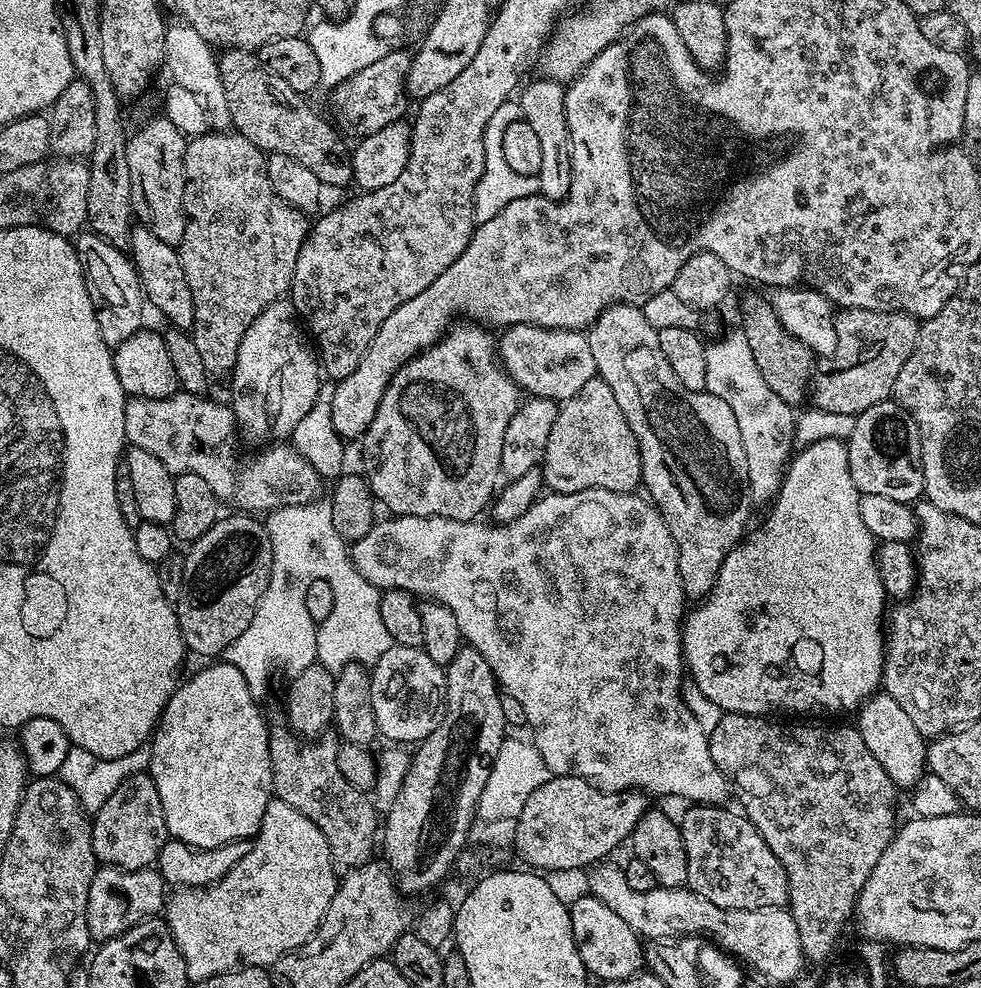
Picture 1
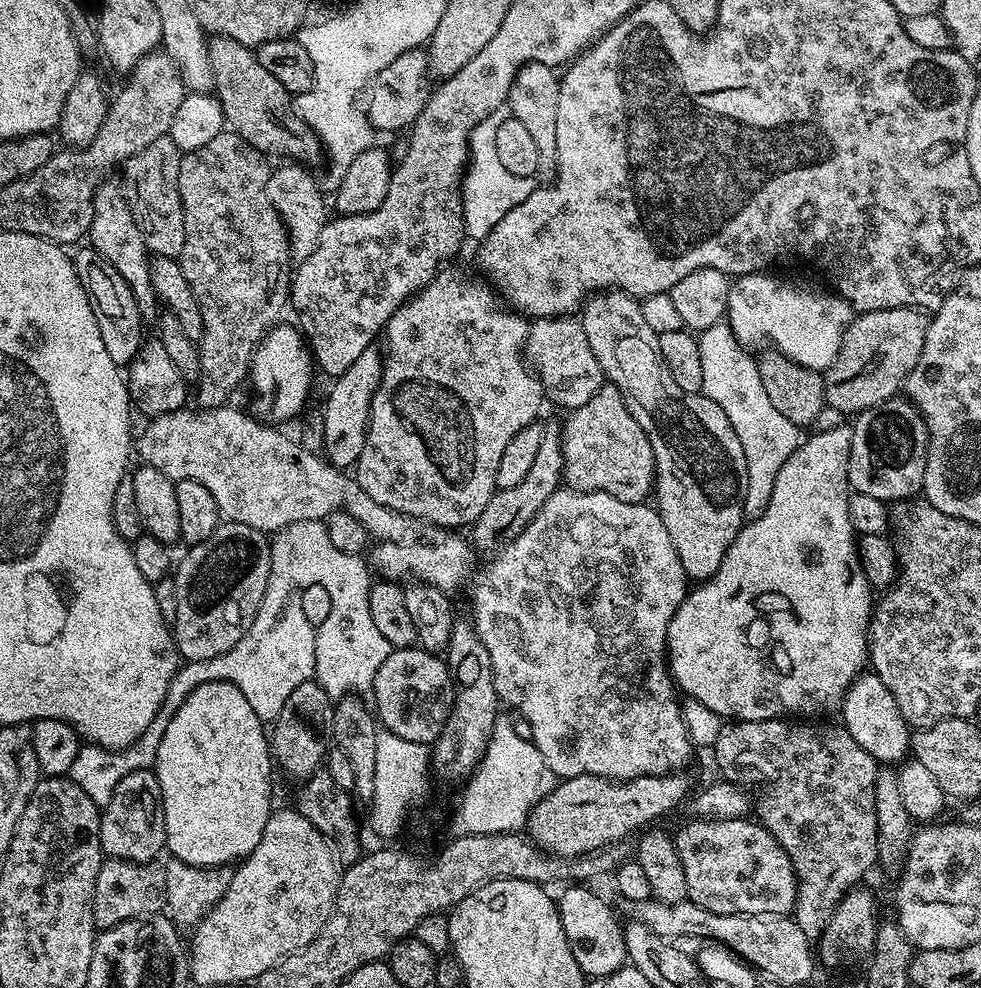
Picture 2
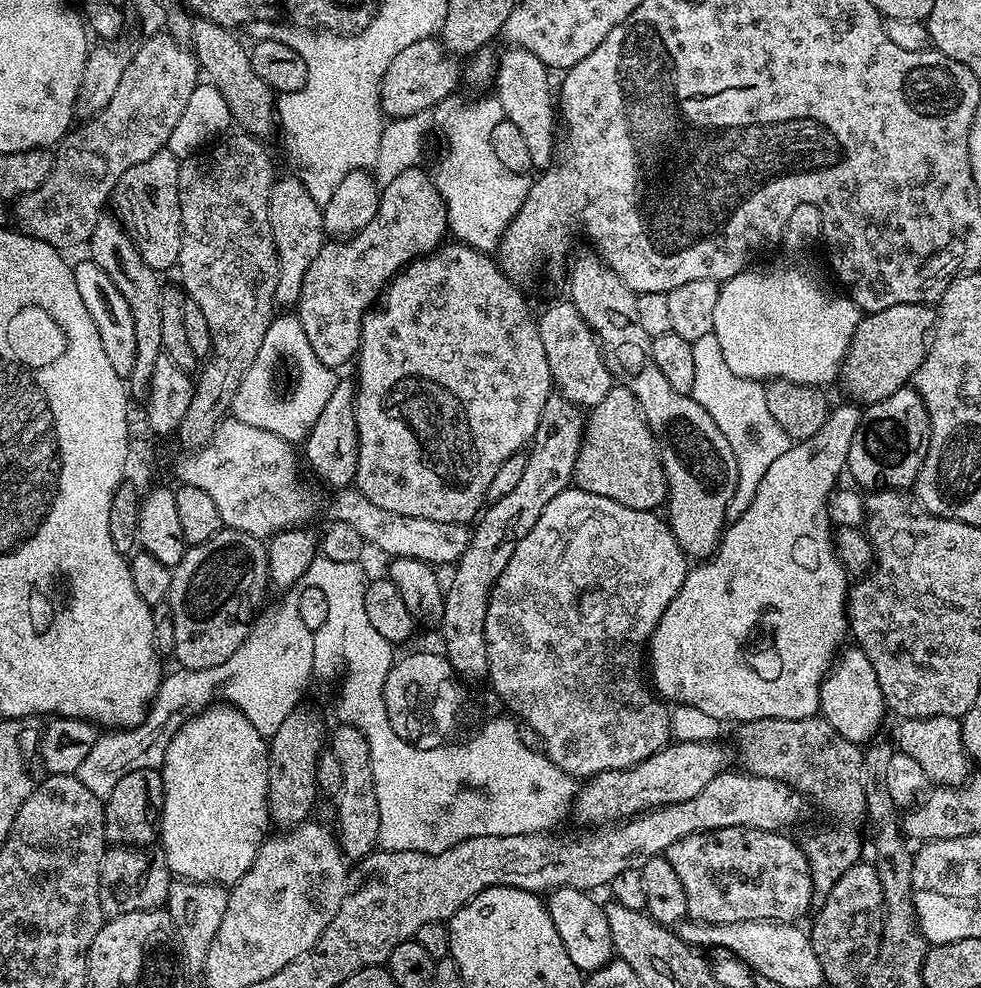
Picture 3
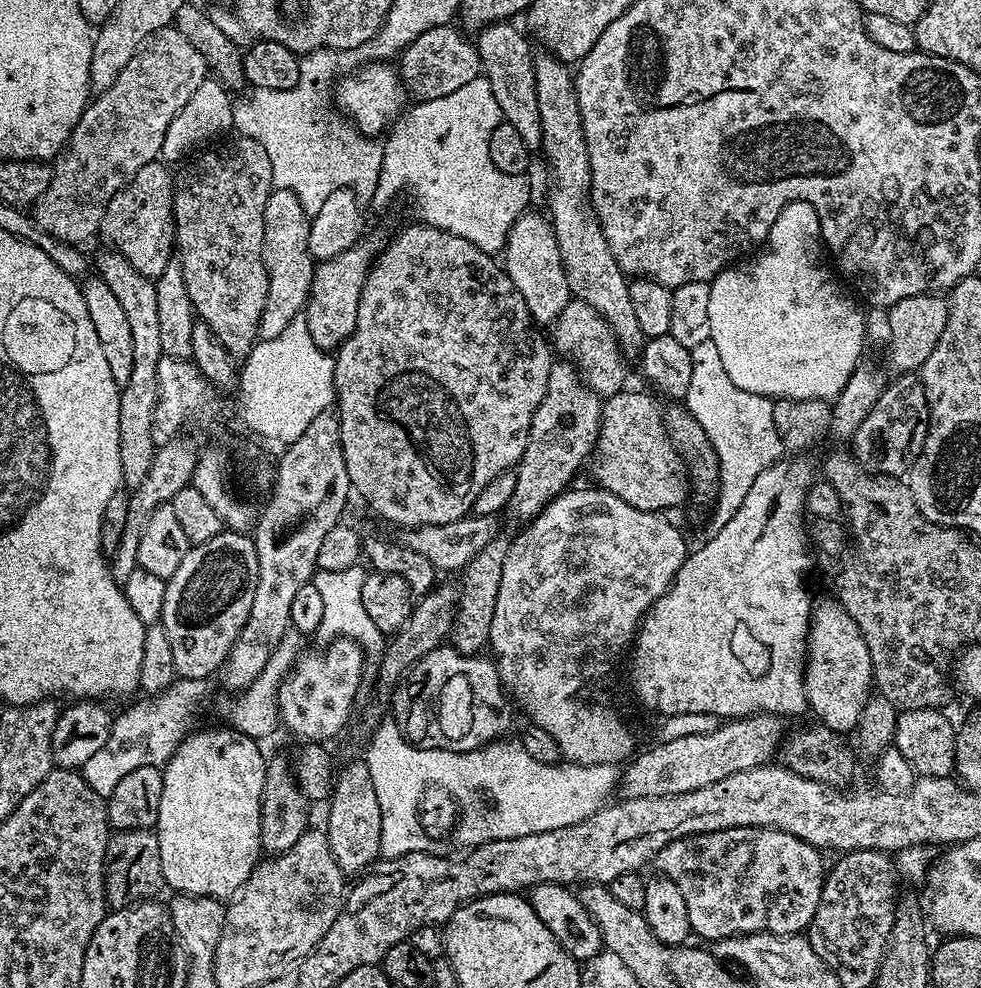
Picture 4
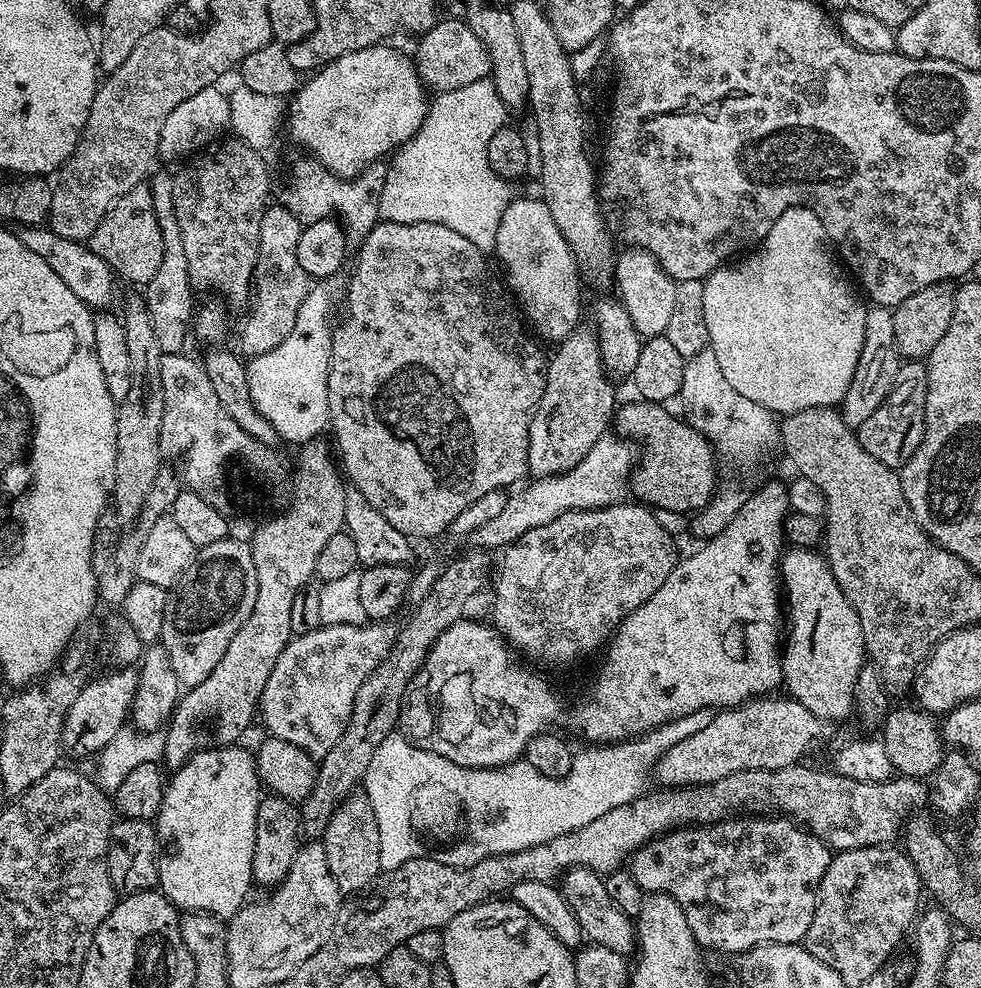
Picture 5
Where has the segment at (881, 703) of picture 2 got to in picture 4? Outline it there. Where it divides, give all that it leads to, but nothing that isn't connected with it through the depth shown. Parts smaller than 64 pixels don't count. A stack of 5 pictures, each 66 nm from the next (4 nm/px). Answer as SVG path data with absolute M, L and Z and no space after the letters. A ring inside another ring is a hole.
M829 598L821 604L819 601L808 630L808 651L804 662L804 689L811 715L816 715L825 728L841 734L851 733L873 688L870 650L866 650L862 630L858 630L854 618L846 614L839 600Z

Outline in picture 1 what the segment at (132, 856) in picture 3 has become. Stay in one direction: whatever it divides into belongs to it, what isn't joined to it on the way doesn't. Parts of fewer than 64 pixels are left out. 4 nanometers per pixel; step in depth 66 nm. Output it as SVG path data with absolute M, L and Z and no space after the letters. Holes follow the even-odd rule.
M97 867L94 874L94 882L90 882L90 898L86 898L86 926L88 927L88 935L96 942L113 940L116 936L120 936L126 930L133 928L135 924L140 924L143 920L155 917L159 913L156 911L159 908L161 911L165 904L166 885L155 867L139 868L129 872L121 868Z

